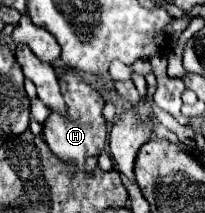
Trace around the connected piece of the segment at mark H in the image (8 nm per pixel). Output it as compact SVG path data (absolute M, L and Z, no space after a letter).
M74 72L60 74L60 88L68 106L68 116L50 114L48 120L44 122L42 136L56 158L60 158L64 164L72 164L84 174L92 174L92 170L96 168L98 156L106 144L106 120L102 118L104 98L82 76Z

